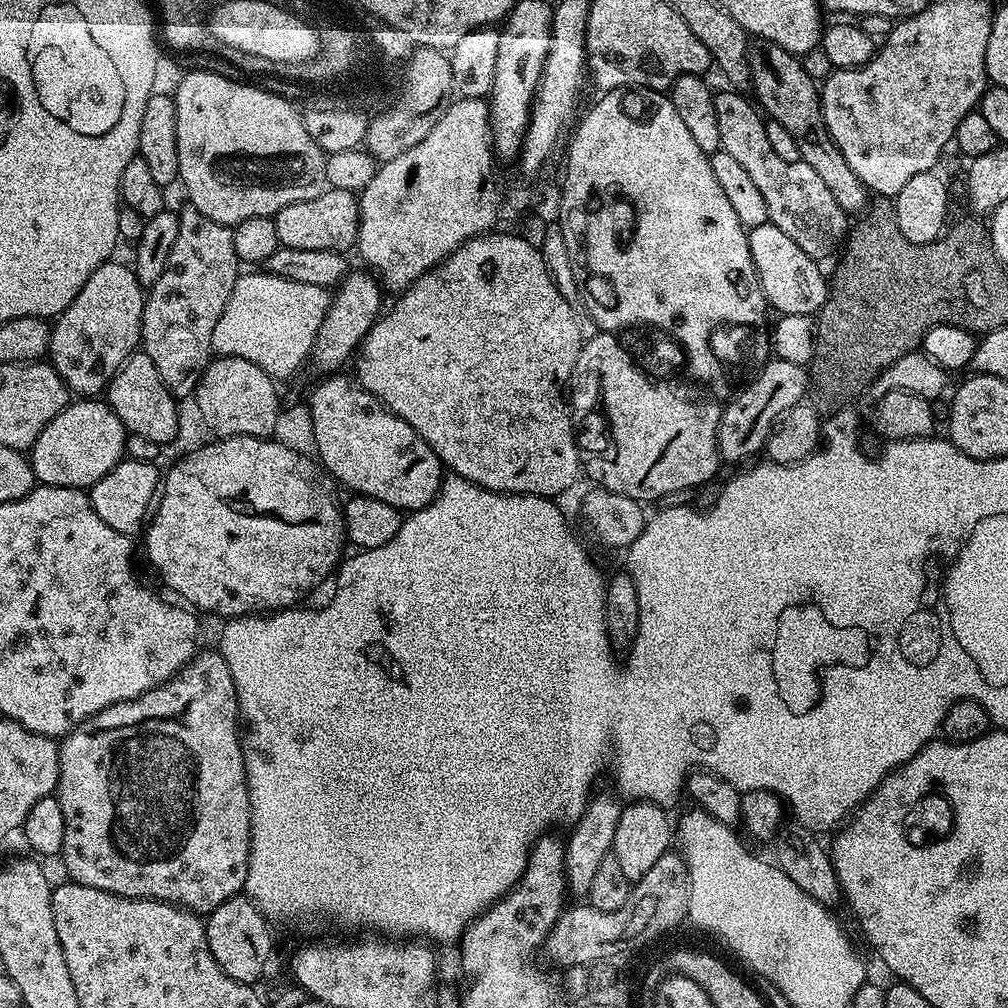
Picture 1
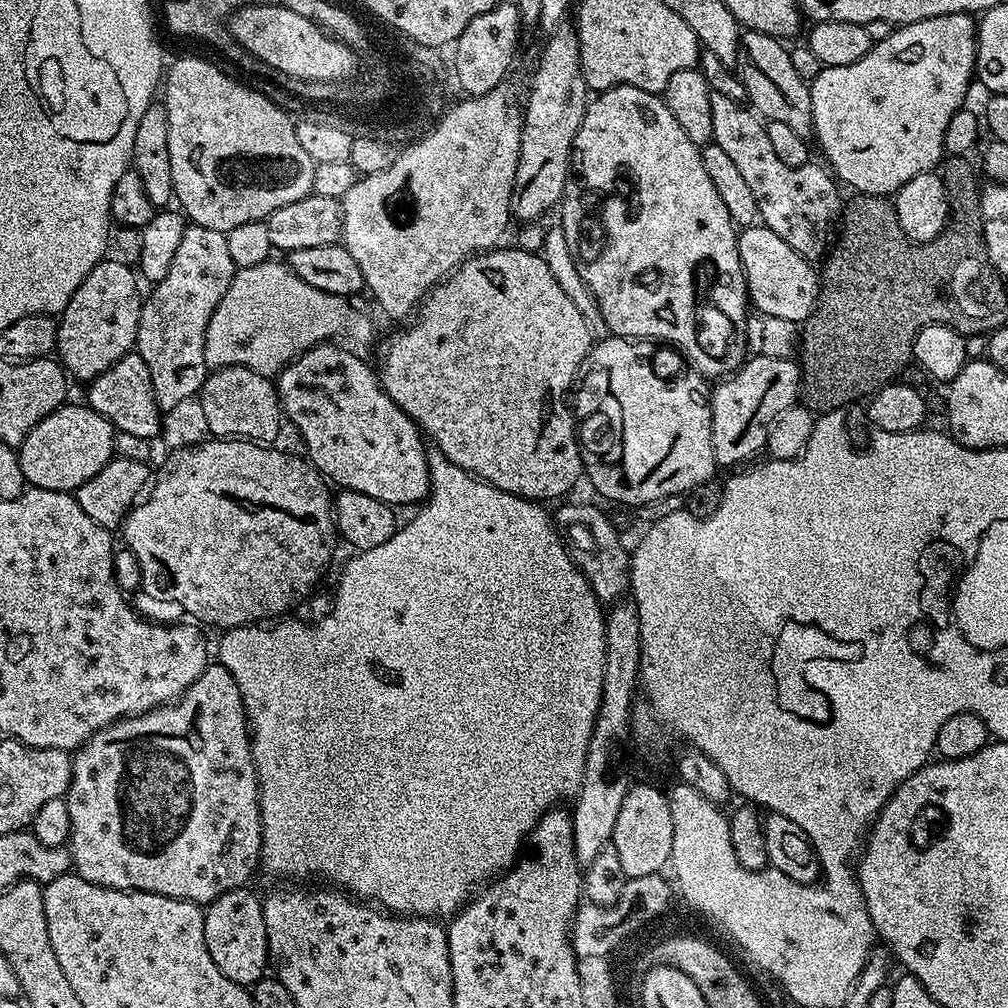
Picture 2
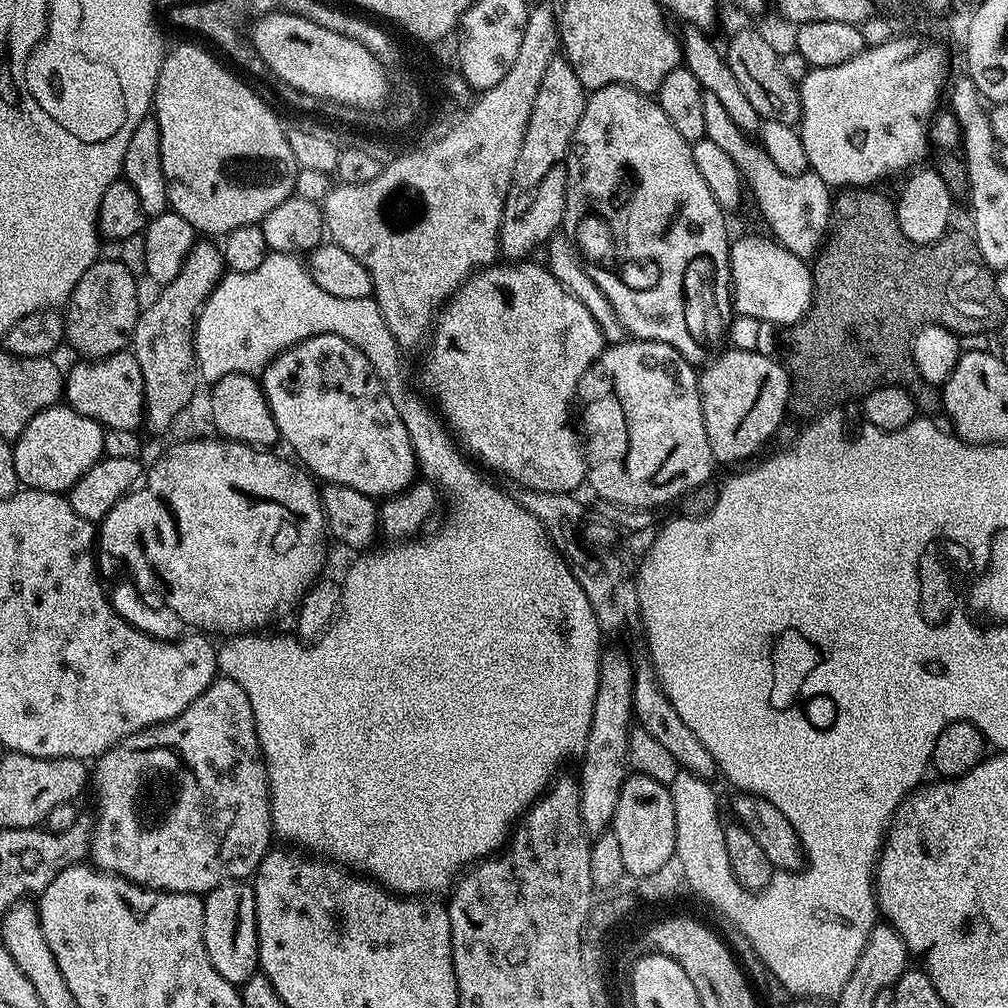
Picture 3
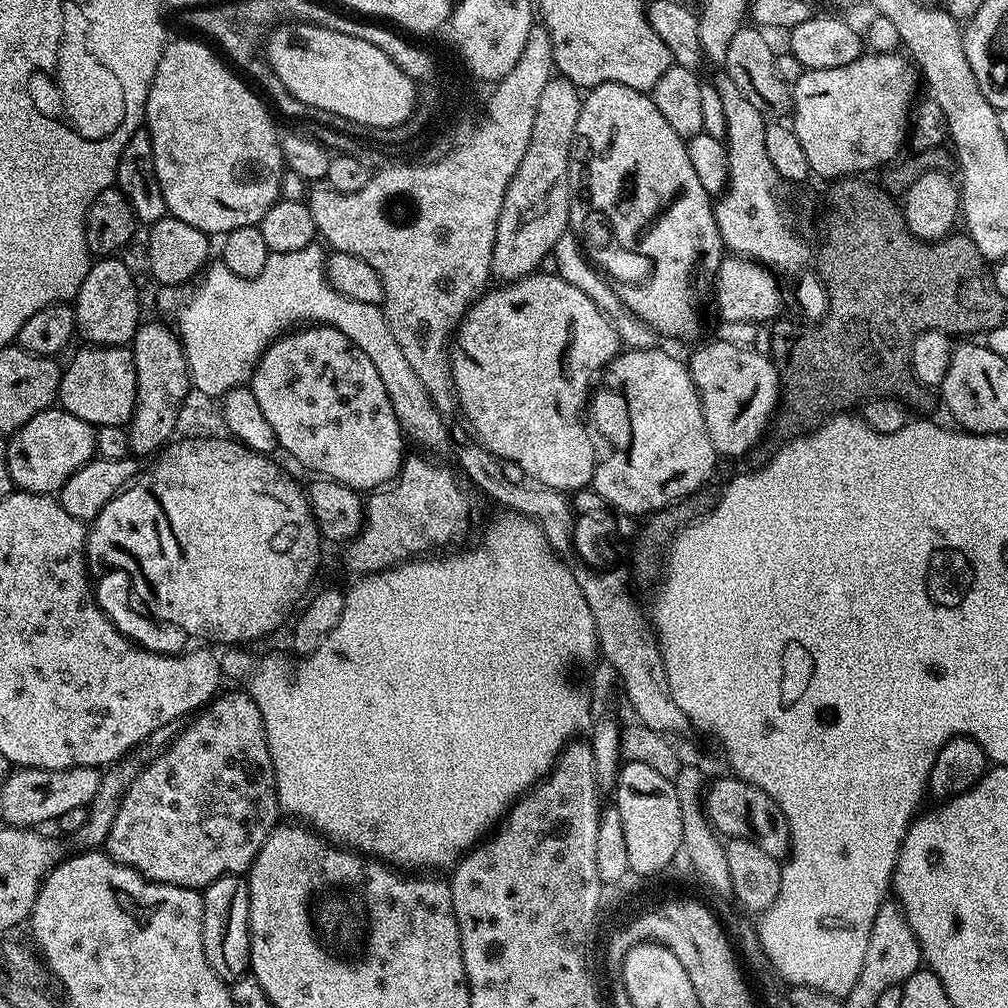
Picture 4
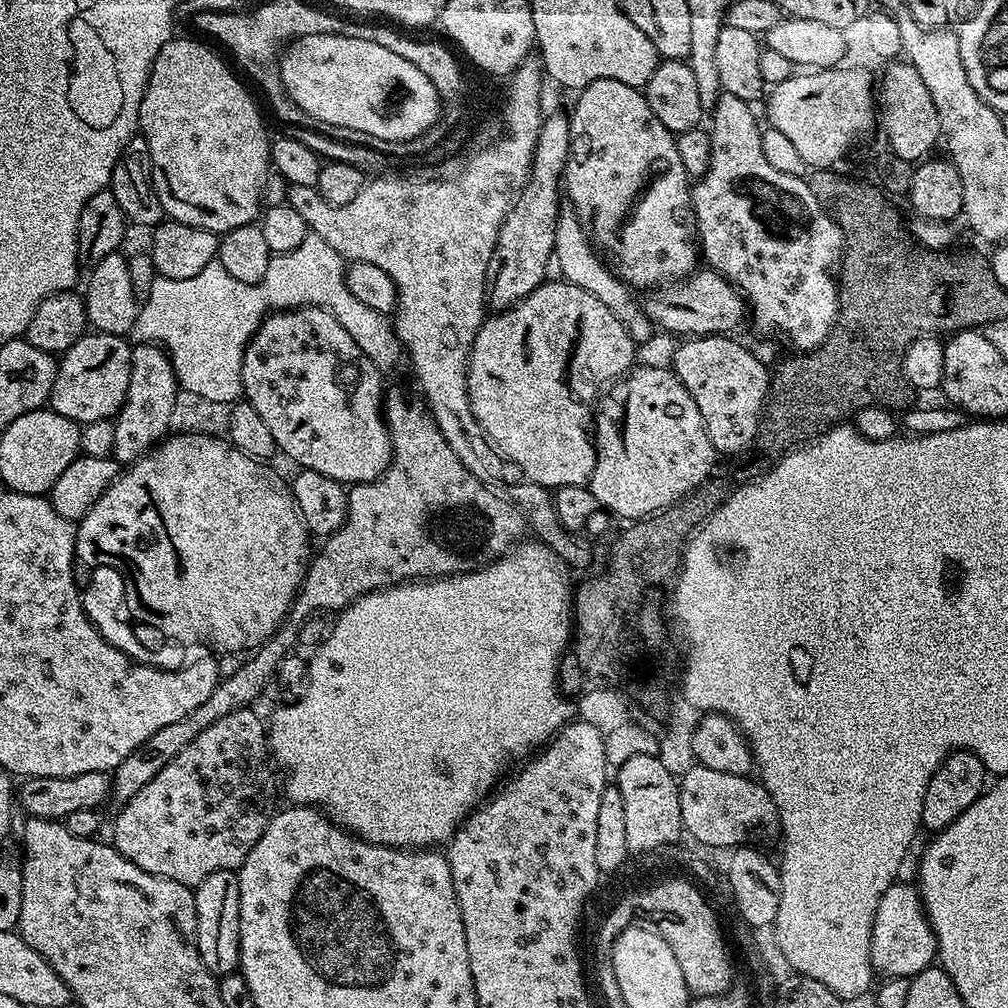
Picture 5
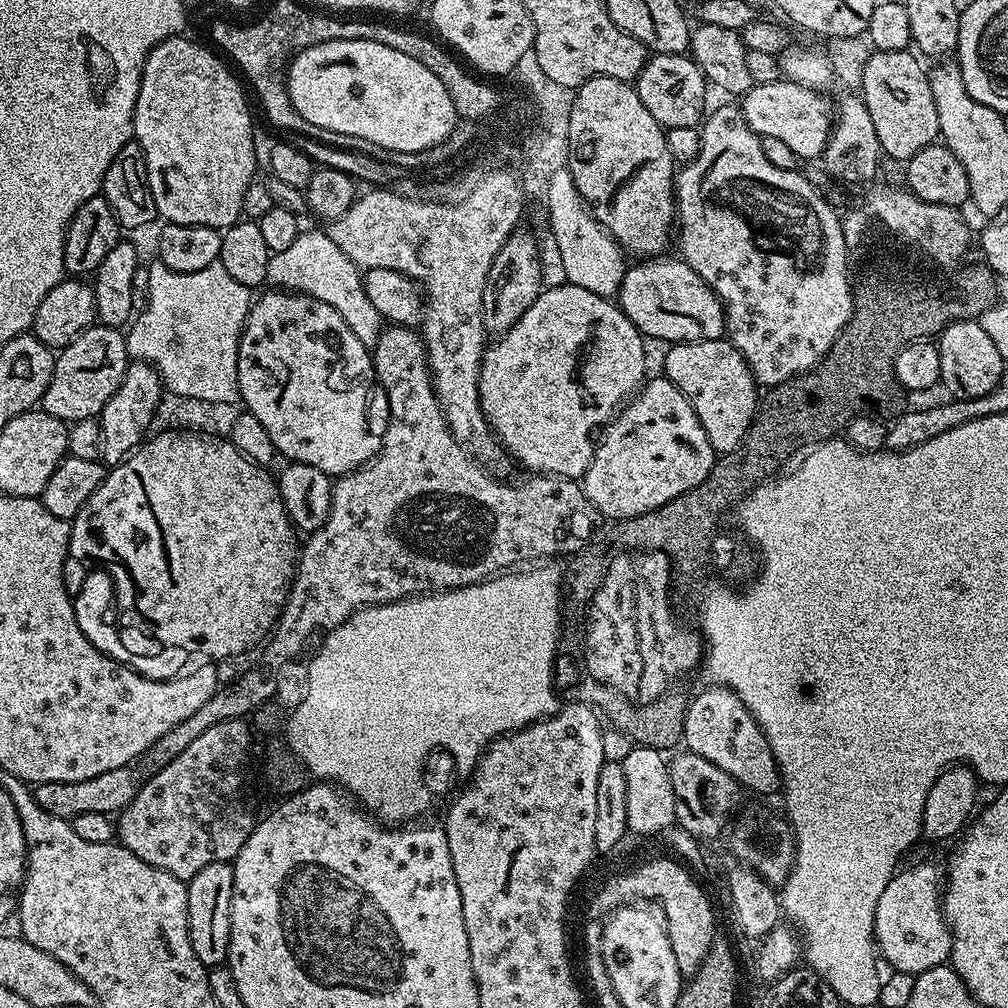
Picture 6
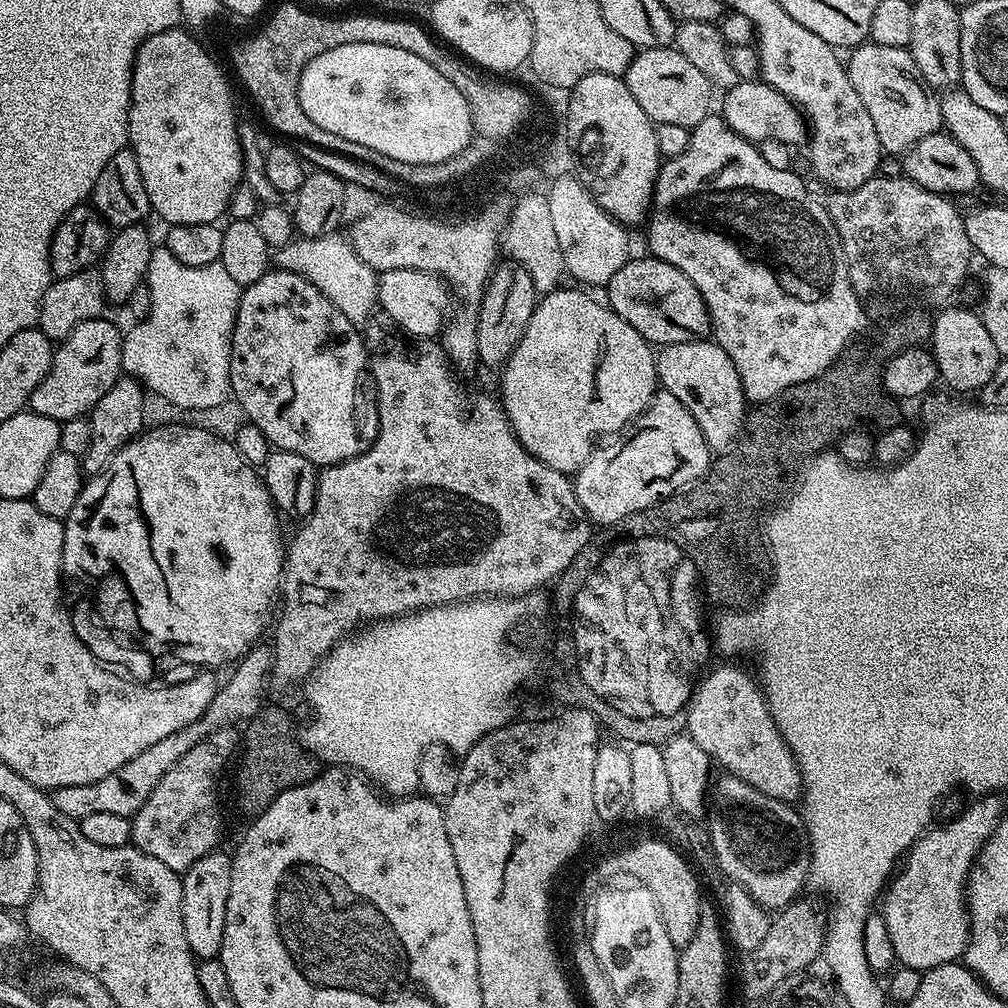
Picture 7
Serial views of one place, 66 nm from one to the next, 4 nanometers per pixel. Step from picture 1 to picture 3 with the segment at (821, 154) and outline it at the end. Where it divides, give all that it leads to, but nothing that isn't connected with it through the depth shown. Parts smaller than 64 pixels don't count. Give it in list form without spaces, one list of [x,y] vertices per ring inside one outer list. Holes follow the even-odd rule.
[[[752,28],[734,33],[726,47],[726,59],[730,70],[734,70],[734,78],[738,78],[738,86],[742,86],[746,98],[750,98],[754,110],[758,110],[761,118],[799,125],[800,89],[790,78],[786,78],[786,74],[782,74],[780,52],[762,33]]]

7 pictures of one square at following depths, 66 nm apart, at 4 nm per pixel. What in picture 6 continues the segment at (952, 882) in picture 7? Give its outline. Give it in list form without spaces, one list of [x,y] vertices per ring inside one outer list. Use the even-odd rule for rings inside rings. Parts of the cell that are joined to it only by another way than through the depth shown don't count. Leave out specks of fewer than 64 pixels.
[[[916,864],[913,868],[905,867],[886,882],[886,890],[878,897],[878,906],[874,906],[874,939],[878,956],[894,972],[918,973],[930,970],[945,963],[952,955],[952,932],[944,921],[942,903],[942,872],[932,864]]]

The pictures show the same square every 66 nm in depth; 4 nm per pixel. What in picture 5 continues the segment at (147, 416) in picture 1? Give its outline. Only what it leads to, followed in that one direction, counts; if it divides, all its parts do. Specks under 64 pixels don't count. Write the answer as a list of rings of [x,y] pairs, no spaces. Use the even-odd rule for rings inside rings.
[[[92,330],[74,342],[70,350],[63,352],[56,365],[50,397],[52,411],[81,426],[99,420],[112,420],[124,405],[126,390],[130,386],[133,345],[126,341],[124,336]]]

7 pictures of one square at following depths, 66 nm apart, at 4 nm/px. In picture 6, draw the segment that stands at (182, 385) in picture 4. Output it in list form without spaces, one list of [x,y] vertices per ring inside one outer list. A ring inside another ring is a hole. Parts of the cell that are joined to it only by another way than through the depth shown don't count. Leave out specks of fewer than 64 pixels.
[[[143,362],[129,363],[118,390],[114,390],[110,402],[106,402],[98,417],[102,430],[100,460],[105,465],[115,466],[122,463],[130,453],[135,452],[144,443],[149,435],[148,427],[150,429],[153,427],[156,414],[160,410],[160,402],[165,395],[164,384],[152,365]]]

